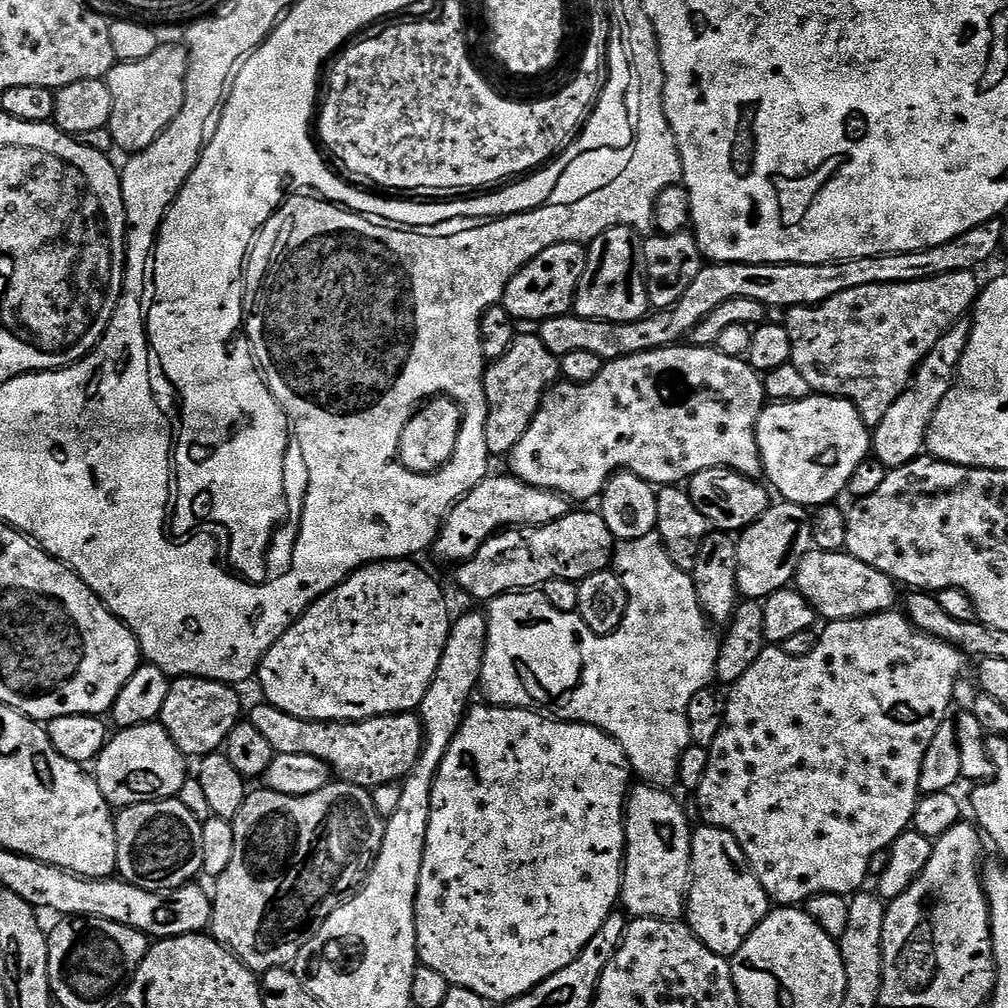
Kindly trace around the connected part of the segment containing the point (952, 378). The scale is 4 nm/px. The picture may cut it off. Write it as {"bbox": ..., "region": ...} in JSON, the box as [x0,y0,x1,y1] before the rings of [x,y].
{"bbox":[872,318,971,469],"region":[[[965,318],[952,324],[950,330],[946,330],[946,334],[942,334],[942,338],[934,342],[934,349],[930,350],[930,354],[916,368],[907,390],[891,404],[883,415],[882,422],[873,429],[872,452],[885,469],[901,468],[923,453],[927,445],[929,424],[938,406],[956,383],[956,372],[970,342],[971,333],[971,319]]]}

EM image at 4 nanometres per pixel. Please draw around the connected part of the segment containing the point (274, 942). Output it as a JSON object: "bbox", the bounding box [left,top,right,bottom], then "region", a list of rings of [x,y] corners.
{"bbox":[210,782,386,974],"region":[[[330,782],[322,790],[305,796],[287,796],[267,790],[259,791],[249,791],[245,795],[242,810],[238,810],[238,814],[231,821],[234,826],[234,859],[230,861],[230,866],[226,866],[222,875],[215,877],[214,880],[216,892],[211,893],[210,935],[213,940],[224,945],[233,956],[239,958],[247,968],[257,974],[263,974],[272,968],[288,968],[295,965],[302,946],[306,946],[306,942],[314,938],[314,934],[326,922],[326,918],[330,918],[334,910],[341,908],[346,901],[351,900],[353,895],[363,888],[365,882],[368,881],[368,874],[374,866],[376,856],[380,853],[386,820],[378,814],[378,810],[374,810],[374,798],[371,791],[362,787],[359,782]]]}

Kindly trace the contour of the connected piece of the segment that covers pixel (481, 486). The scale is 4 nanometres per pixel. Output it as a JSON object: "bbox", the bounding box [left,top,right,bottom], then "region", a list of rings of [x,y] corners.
{"bbox":[434,474,570,566],"region":[[[489,474],[452,507],[436,536],[434,553],[438,559],[445,560],[451,566],[459,566],[474,558],[474,554],[478,554],[478,550],[482,550],[485,542],[497,532],[521,526],[549,524],[561,520],[569,511],[570,501],[567,496],[559,496],[557,492],[545,488],[535,488],[511,474]]]}

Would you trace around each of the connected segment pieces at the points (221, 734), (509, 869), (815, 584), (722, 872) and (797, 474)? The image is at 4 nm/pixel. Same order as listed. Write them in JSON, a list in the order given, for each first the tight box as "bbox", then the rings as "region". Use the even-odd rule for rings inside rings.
[{"bbox":[158,676,241,758],"region":[[[177,676],[169,683],[166,702],[158,717],[158,723],[170,734],[174,746],[186,758],[203,758],[219,752],[228,741],[230,730],[241,723],[240,696],[231,684],[207,680],[197,676]]]},{"bbox":[416,707,634,1002],"region":[[[473,707],[464,717],[434,782],[430,798],[430,826],[426,830],[426,850],[416,895],[416,954],[420,964],[430,966],[430,970],[438,970],[449,985],[474,990],[474,994],[489,1002],[507,1002],[526,994],[546,978],[558,974],[558,970],[570,966],[570,962],[582,954],[586,942],[602,930],[606,918],[613,915],[615,908],[612,907],[621,903],[620,885],[624,883],[626,842],[624,805],[634,773],[628,767],[622,746],[594,726],[554,720],[529,708],[483,707]]]},{"bbox":[794,550,897,622],"region":[[[846,550],[808,552],[798,566],[794,587],[802,594],[802,598],[806,598],[806,602],[810,602],[810,606],[814,606],[817,617],[824,622],[876,616],[880,612],[891,612],[897,607],[896,581],[882,574],[882,570],[874,570],[874,566],[858,562],[858,558],[851,556]]]},{"bbox":[686,827,769,958],"region":[[[697,827],[692,833],[692,878],[686,901],[686,923],[694,935],[714,954],[731,958],[742,946],[742,942],[746,942],[746,938],[750,938],[753,930],[766,919],[769,911],[768,892],[762,882],[758,882],[739,842],[721,828]]]},{"bbox":[756,394,870,510],"region":[[[813,394],[789,404],[769,403],[758,418],[756,437],[762,472],[765,477],[768,475],[767,483],[773,489],[776,487],[787,503],[801,504],[809,510],[839,501],[839,496],[845,495],[854,470],[858,470],[862,461],[870,456],[868,425],[860,417],[860,411],[856,409],[855,404],[851,404],[849,400],[841,400],[839,396]]]}]

